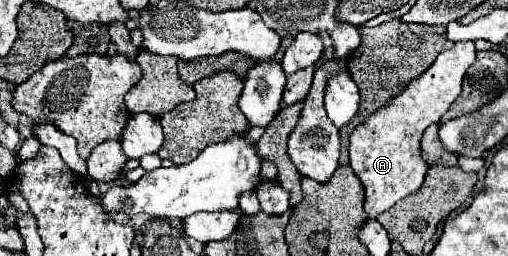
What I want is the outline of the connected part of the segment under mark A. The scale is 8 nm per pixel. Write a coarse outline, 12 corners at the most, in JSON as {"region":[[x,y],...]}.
{"region":[[472,41],[442,51],[350,133],[376,219],[426,175],[422,133],[460,95]]}

